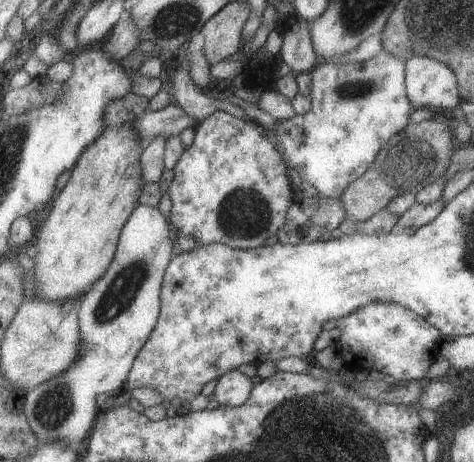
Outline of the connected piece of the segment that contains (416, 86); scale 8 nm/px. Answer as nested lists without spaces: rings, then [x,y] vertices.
[[[414,56],[404,61],[405,96],[413,110],[439,111],[445,115],[458,106],[457,81],[445,63]]]

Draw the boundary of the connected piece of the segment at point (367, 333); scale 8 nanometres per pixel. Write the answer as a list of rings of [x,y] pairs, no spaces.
[[[371,302],[356,308],[346,317],[336,319],[336,327],[340,334],[334,345],[346,367],[353,372],[377,370],[395,380],[425,381],[429,364],[439,356],[442,334],[403,305]]]

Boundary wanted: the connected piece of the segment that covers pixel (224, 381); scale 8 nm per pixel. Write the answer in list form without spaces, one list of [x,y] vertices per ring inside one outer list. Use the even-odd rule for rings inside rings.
[[[237,369],[224,372],[217,379],[212,397],[220,406],[237,407],[249,396],[255,381]]]

